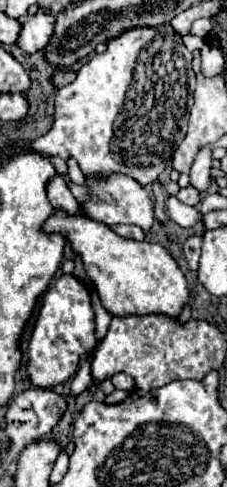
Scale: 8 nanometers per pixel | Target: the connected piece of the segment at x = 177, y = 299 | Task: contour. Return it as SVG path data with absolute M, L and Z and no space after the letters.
M53 211L53 215L43 223L41 231L63 235L75 255L83 259L85 271L93 281L103 307L111 315L149 315L163 313L177 317L189 301L187 279L181 273L175 259L165 251L165 247L151 241L121 239L111 227L101 221L89 219L85 215L65 215L65 211Z

